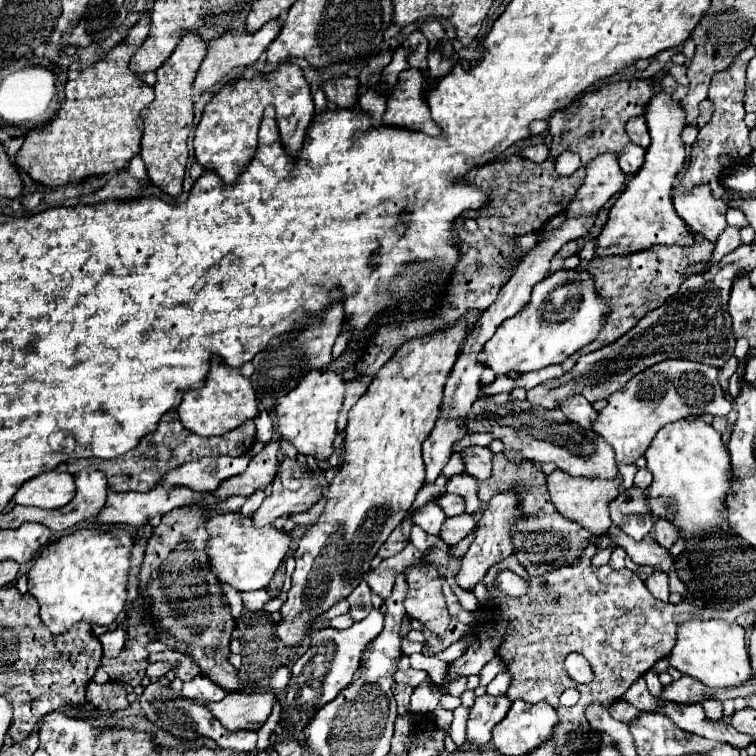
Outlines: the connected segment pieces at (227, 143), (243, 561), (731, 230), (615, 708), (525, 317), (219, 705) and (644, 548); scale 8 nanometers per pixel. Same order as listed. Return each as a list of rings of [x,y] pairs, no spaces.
[[[286,63],[270,73],[256,75],[254,79],[230,81],[212,97],[212,101],[204,107],[202,121],[196,127],[194,153],[198,163],[204,165],[206,171],[214,171],[224,185],[238,183],[238,177],[256,155],[256,129],[261,123],[264,109],[270,105],[276,109],[276,121],[286,155],[298,155],[306,137],[306,129],[316,111],[310,85],[302,77],[302,69],[298,65]]]
[[[240,513],[208,517],[206,531],[210,535],[204,549],[208,557],[208,567],[220,583],[234,587],[236,591],[264,589],[290,547],[290,537],[284,531],[274,529],[272,525],[258,529],[250,523],[250,517],[244,517]]]
[[[728,225],[724,229],[724,233],[720,235],[718,243],[715,244],[710,264],[713,265],[714,263],[720,262],[724,255],[728,255],[728,253],[736,250],[742,244],[739,229]]]
[[[616,701],[612,707],[610,707],[610,715],[622,723],[630,723],[630,719],[634,719],[638,715],[638,709],[626,701]]]
[[[560,269],[534,285],[532,299],[514,317],[506,319],[484,345],[480,361],[506,375],[508,371],[538,371],[552,363],[562,363],[568,355],[592,343],[610,313],[610,301],[596,291],[594,277],[584,269]]]
[[[228,693],[222,701],[204,703],[208,711],[228,729],[258,729],[272,711],[276,695],[266,693]]]
[[[616,525],[610,527],[608,535],[612,537],[612,541],[620,547],[626,549],[628,557],[636,563],[636,565],[650,565],[652,569],[660,569],[664,573],[670,573],[674,557],[670,555],[670,551],[662,545],[658,545],[656,541],[652,541],[652,535],[646,535],[642,541],[632,541],[632,537],[628,537],[626,533],[622,533]]]

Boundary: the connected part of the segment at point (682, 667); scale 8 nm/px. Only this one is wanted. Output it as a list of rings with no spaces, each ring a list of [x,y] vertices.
[[[690,621],[678,629],[678,641],[674,651],[670,653],[668,661],[680,673],[692,675],[694,679],[702,681],[712,689],[722,687],[738,687],[752,679],[754,669],[750,657],[746,653],[746,639],[744,627],[738,623],[726,621]]]

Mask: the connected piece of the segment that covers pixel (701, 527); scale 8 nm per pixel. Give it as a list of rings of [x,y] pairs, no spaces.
[[[704,421],[668,423],[652,439],[646,449],[646,459],[646,467],[654,477],[648,487],[648,501],[652,501],[648,503],[650,513],[678,527],[678,545],[706,535],[726,511],[726,495],[736,483],[730,451],[724,447],[720,433]]]

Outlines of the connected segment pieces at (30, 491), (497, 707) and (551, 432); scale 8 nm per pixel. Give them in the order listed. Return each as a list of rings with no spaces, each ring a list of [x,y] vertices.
[[[48,471],[28,479],[14,495],[14,503],[32,505],[40,509],[58,509],[64,507],[74,497],[74,477],[62,471]]]
[[[504,695],[476,697],[466,723],[466,745],[472,749],[480,749],[490,743],[490,729],[494,729],[494,725],[502,721],[508,709],[510,701]]]
[[[500,393],[478,399],[466,423],[470,433],[490,431],[494,437],[502,439],[506,447],[504,453],[514,463],[520,463],[522,459],[554,461],[558,469],[572,477],[608,481],[618,477],[614,449],[598,433],[582,429],[576,423],[570,423],[570,419],[566,419],[566,415],[560,409],[548,411],[542,407],[534,407],[528,401],[516,401],[510,397],[510,393]]]

